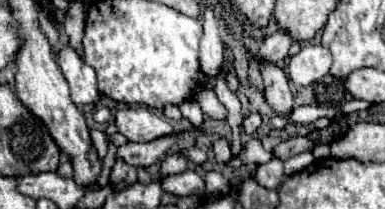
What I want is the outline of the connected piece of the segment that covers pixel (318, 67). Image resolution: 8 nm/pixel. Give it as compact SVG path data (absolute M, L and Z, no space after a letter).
M308 44L288 62L288 76L296 86L308 86L328 74L332 54L322 44Z

